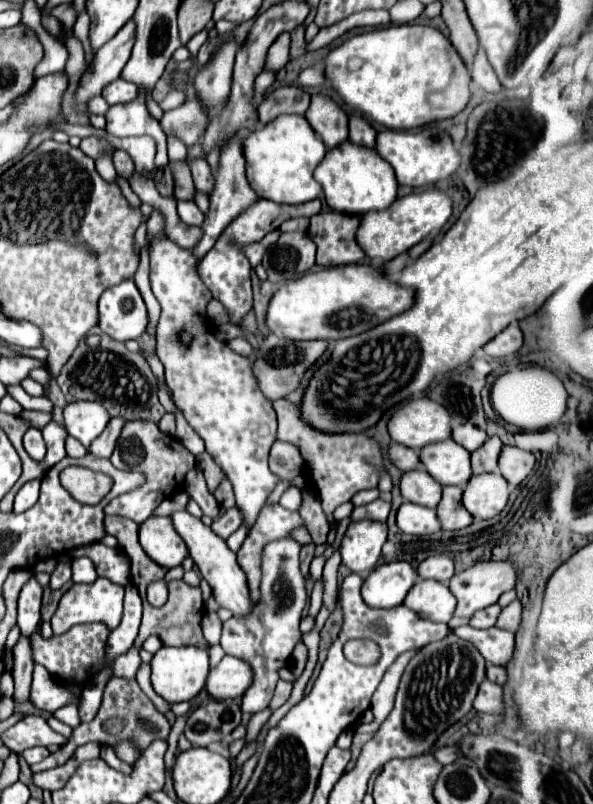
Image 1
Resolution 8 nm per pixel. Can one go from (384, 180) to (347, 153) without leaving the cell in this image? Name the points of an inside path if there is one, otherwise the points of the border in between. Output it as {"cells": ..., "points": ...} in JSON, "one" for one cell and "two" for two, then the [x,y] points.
{"cells":"one","points":[[380,173],[368,169]]}

